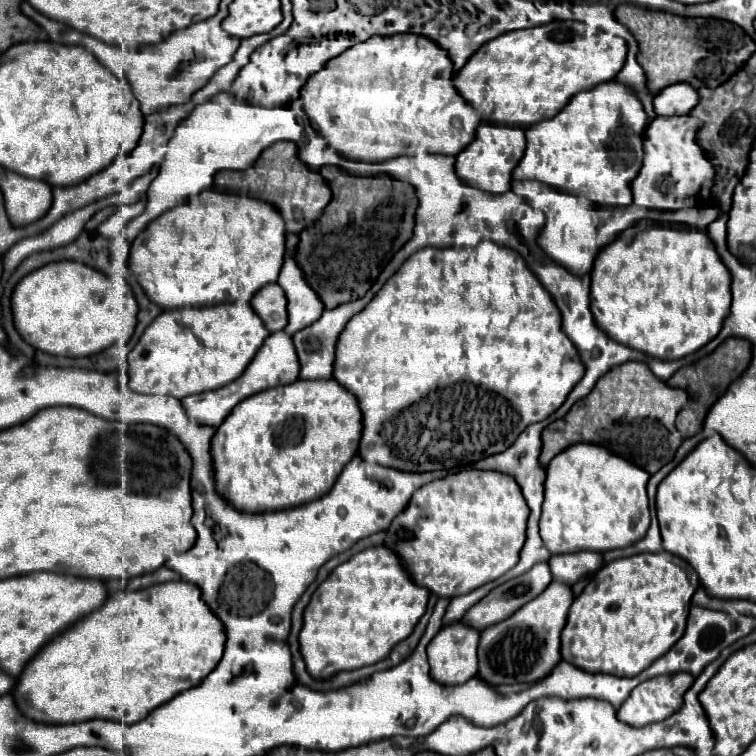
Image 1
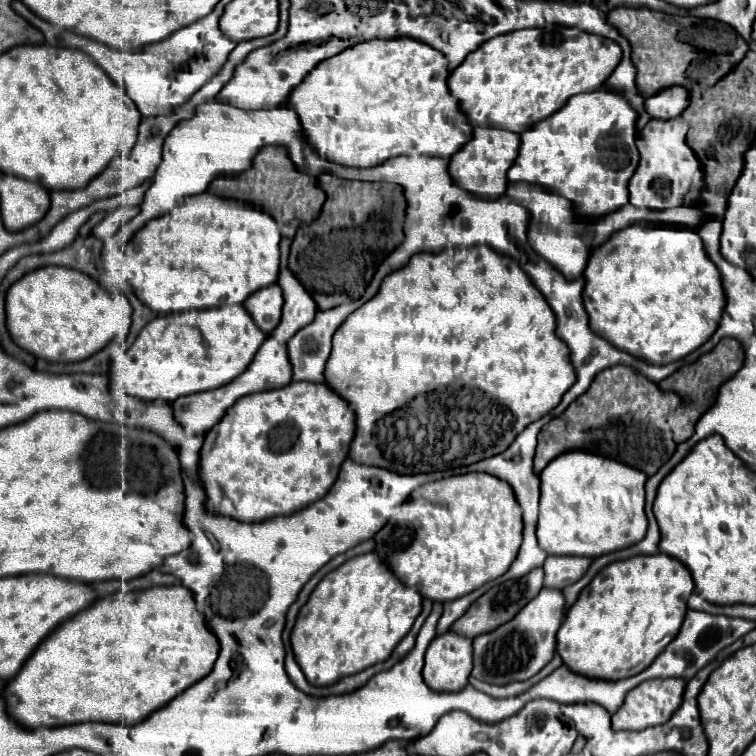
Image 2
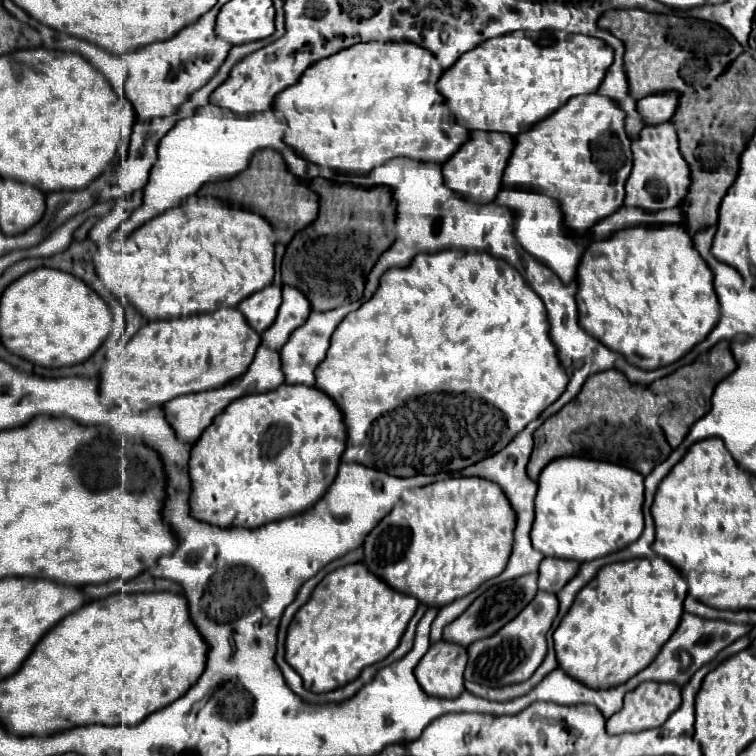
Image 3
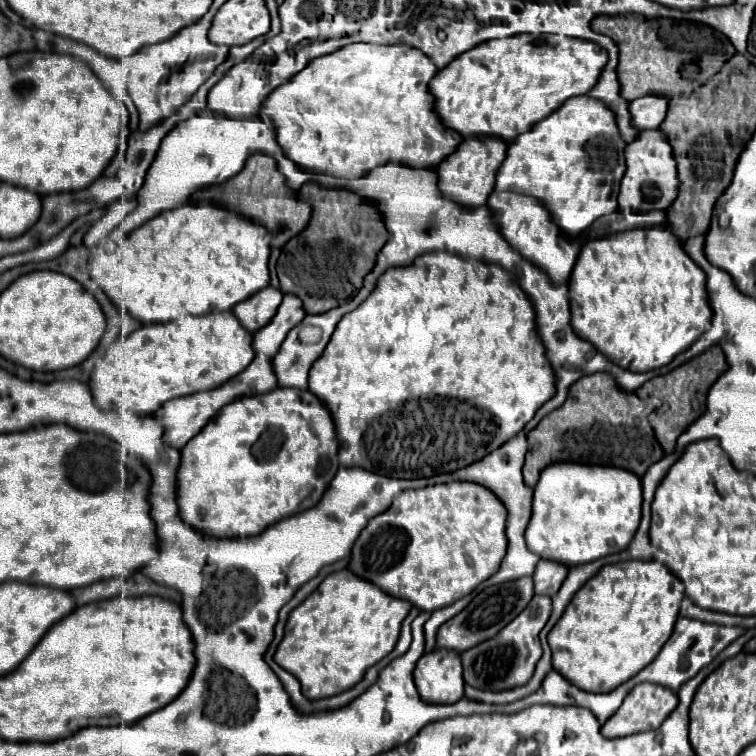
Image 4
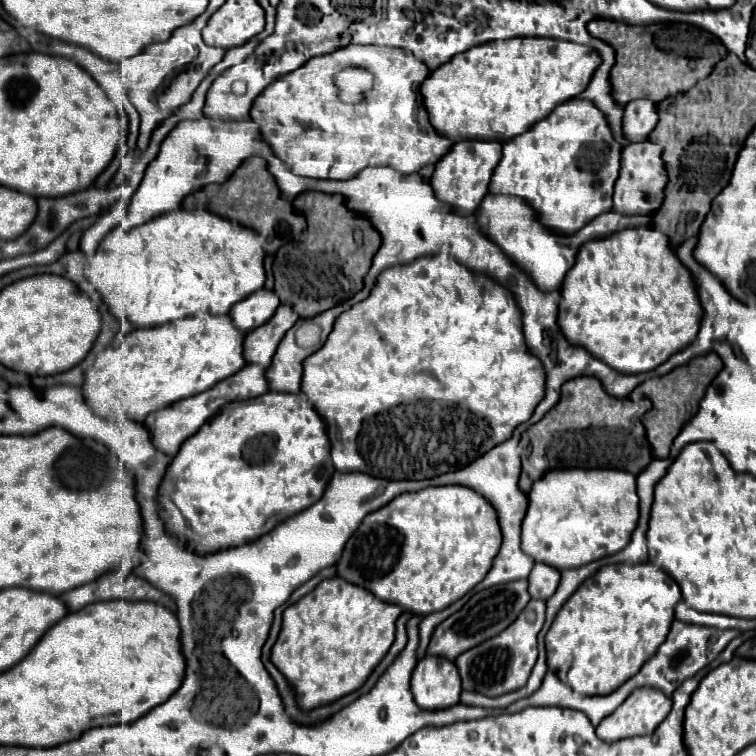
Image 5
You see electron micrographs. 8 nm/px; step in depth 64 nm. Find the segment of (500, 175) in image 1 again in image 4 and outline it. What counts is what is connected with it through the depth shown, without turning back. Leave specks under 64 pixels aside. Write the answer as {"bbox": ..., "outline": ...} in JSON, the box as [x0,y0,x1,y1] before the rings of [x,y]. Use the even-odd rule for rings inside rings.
{"bbox":[436,136,506,208],"outline":[[[476,136],[476,138],[466,138],[458,144],[458,148],[444,158],[436,172],[438,172],[438,188],[442,196],[450,198],[452,202],[464,206],[464,208],[478,208],[486,204],[492,188],[494,188],[494,176],[500,164],[506,158],[506,142],[500,138],[490,138],[490,136]]]}

